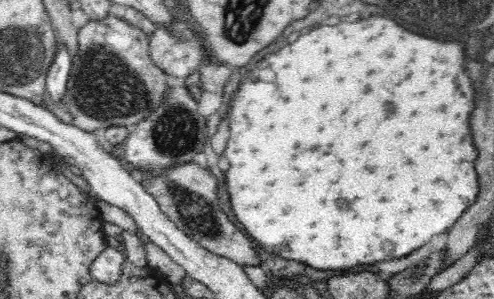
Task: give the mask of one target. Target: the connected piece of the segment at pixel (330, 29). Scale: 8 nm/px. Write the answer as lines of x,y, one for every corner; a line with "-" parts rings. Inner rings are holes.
370,17
356,23
322,25
302,35
296,43
290,43
274,53
268,53
264,57
264,63
262,61
256,63
256,69
252,67
246,73
246,77
242,79
242,83
238,85
228,103
226,121
230,137
224,149
224,157
228,161
228,169
224,171
228,205
234,219
242,225
242,229
256,243
256,247
262,253
286,261
296,261
316,271
350,272
354,267
404,257
426,245
434,235
448,231
456,223
456,219
464,213
464,209
470,205
468,201
474,201
478,193
476,171
472,167
476,151
470,143
466,127
468,111
472,107
472,87
468,77
464,75
462,59
464,59
462,45
424,39
420,35
400,29
394,21
386,17

